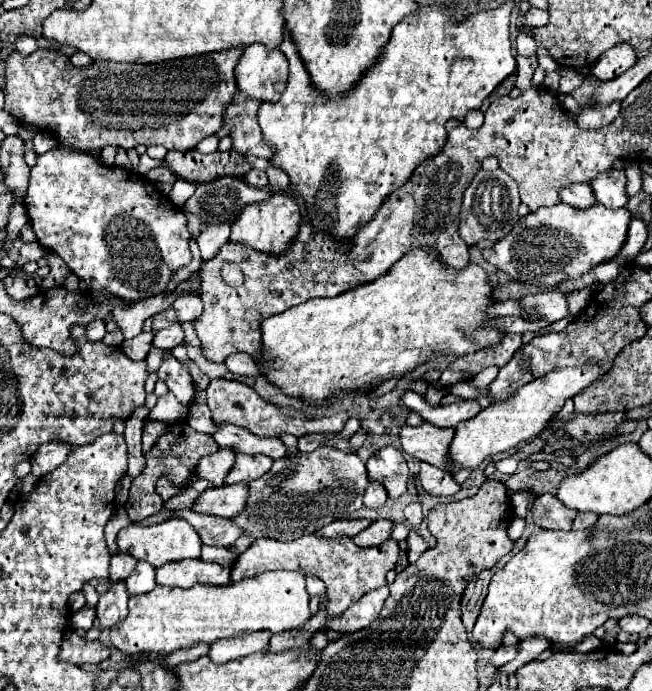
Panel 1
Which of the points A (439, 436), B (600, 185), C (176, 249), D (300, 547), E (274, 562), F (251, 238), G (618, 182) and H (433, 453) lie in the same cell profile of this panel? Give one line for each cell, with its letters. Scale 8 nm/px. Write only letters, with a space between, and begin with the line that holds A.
A H
B G
C
D E
F

